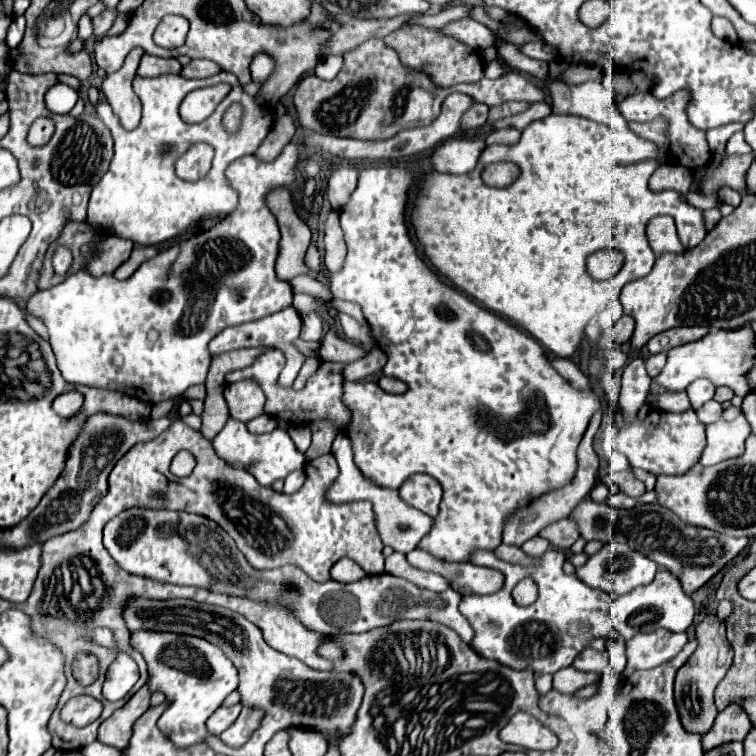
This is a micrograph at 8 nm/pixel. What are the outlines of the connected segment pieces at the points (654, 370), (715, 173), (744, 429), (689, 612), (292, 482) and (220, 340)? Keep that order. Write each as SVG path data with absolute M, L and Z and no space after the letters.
M659 352L659 354L653 354L647 358L647 374L653 378L661 372L661 368L665 366L665 360L667 360L667 354L665 352Z
M753 154L743 156L723 156L721 164L717 168L707 168L707 176L701 182L703 194L713 194L721 186L731 186L739 194L745 192L745 176L753 162Z
M741 412L733 422L717 420L707 426L707 446L701 454L703 466L713 466L729 458L737 458L745 450L745 440L751 434L749 422Z
M659 570L651 584L613 600L609 624L623 636L623 640L631 640L635 634L655 632L657 628L667 628L671 632L685 632L693 624L693 616L695 616L693 600L683 592L677 576L673 576L667 570Z
M303 468L293 470L293 472L285 478L285 492L287 492L287 494L297 492L303 486L303 482L305 482L305 472L303 472Z
M293 306L277 312L277 314L271 314L271 316L265 316L261 320L255 320L255 322L245 322L245 324L237 324L237 326L229 326L225 328L221 334L217 334L217 338L213 338L209 342L209 352L211 356L213 354L221 354L221 352L229 352L229 350L239 350L239 348L259 348L259 346L267 346L267 348L277 348L285 354L286 366L279 376L280 386L291 386L301 364L303 364L303 354L295 348L295 340L299 338L301 334L301 316L297 314L297 310Z

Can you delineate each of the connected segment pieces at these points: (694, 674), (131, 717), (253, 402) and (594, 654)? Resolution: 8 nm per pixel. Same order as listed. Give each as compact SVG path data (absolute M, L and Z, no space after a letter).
M711 616L697 626L697 642L699 642L697 650L677 672L675 702L677 702L677 710L681 714L681 724L685 726L685 730L705 734L705 732L709 732L709 728L715 722L717 708L713 702L713 692L731 666L733 650L725 638L725 624L717 616Z
M145 684L129 698L129 702L123 708L119 708L99 726L99 740L103 744L125 750L133 736L133 724L149 708L149 702L151 702L151 690L149 684Z
M253 384L233 388L233 392L227 392L225 400L229 404L231 416L241 422L253 420L253 410L263 410L263 404L265 404L265 400L261 398L261 392L253 390Z
M587 646L587 648L581 652L581 656L577 656L577 660L573 662L573 666L575 666L577 670L583 670L583 672L601 672L601 670L603 670L603 662L605 662L603 654L597 652L595 648Z

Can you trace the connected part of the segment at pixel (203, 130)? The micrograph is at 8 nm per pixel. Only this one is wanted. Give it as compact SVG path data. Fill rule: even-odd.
M219 72L217 76L213 76L213 80L215 84L227 82L233 86L233 90L219 102L215 112L199 124L183 122L179 118L177 108L185 94L195 88L203 88L203 80L185 80L177 74L163 74L157 78L135 78L133 90L143 104L143 118L133 132L123 130L117 118L109 116L107 102L99 102L95 106L99 120L111 130L111 136L115 140L115 156L105 176L91 192L87 216L89 224L109 230L115 236L125 236L135 244L153 246L179 236L190 226L200 222L201 218L225 218L229 212L233 212L233 208L237 208L237 192L229 188L229 182L225 180L225 168L237 158L257 152L257 148L273 126L273 114L271 108L259 106L253 96L249 96L239 84L235 84L235 74ZM233 102L239 102L245 114L239 132L227 134L223 130L221 116ZM195 142L207 142L215 148L213 168L205 178L197 182L185 182L175 176L173 164ZM163 146L169 146L169 152L165 152Z

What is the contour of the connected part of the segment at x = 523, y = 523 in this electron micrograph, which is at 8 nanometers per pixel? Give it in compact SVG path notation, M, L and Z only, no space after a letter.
M597 412L597 416L591 418L587 430L585 430L585 436L577 448L577 470L575 470L575 476L569 484L565 484L563 488L557 488L557 490L551 490L547 492L545 496L529 502L529 506L525 508L519 508L517 512L509 514L507 520L505 520L505 528L503 528L503 544L513 544L513 546L521 546L523 542L527 542L529 538L537 536L537 532L541 528L545 528L547 524L551 524L553 520L559 520L559 518L565 518L571 514L571 510L591 492L593 484L595 484L595 476L597 476L597 470L599 470L599 456L595 454L593 450L593 436L595 432L599 430L601 426L601 412Z

